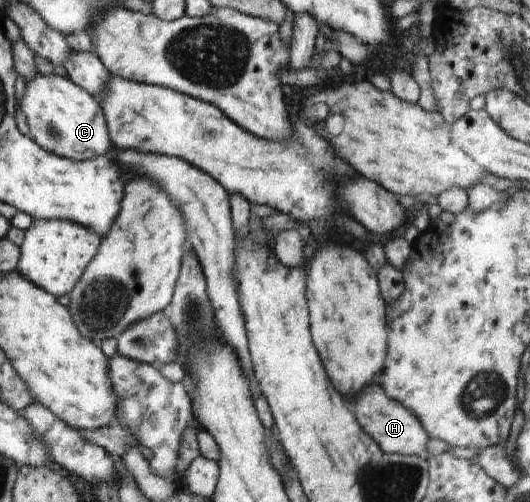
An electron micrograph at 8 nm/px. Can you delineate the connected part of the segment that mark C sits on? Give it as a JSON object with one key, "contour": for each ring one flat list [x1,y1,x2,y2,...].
{"contour":[[36,73,27,80,18,109,24,112,31,139,49,153,84,161,108,152,112,148,104,111,96,96,71,81,54,73]]}

